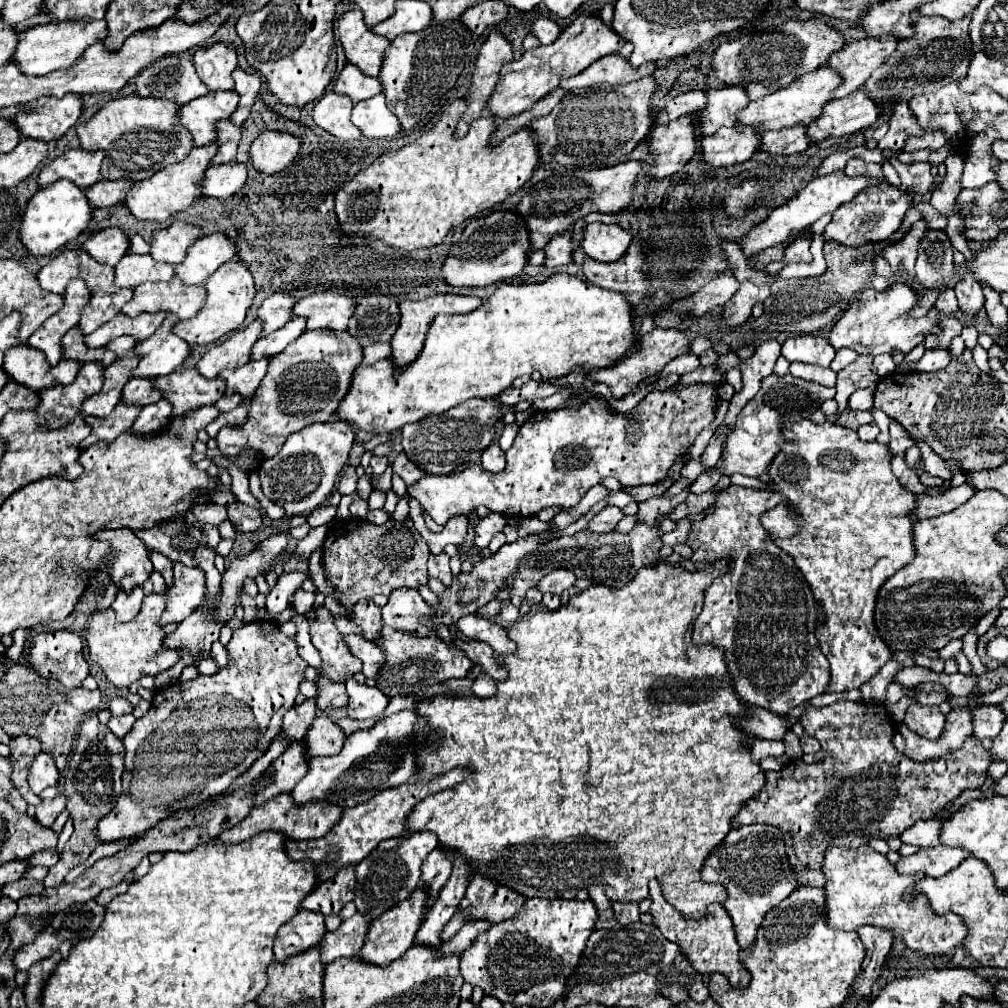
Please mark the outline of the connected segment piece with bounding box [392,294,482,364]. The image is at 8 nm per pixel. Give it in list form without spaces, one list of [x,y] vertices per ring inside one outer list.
[[[434,294],[430,298],[416,300],[416,302],[412,302],[412,300],[400,302],[402,318],[400,318],[400,328],[392,338],[392,358],[396,360],[396,364],[412,362],[418,356],[418,350],[422,350],[426,330],[436,314],[468,314],[470,310],[476,310],[478,306],[482,306],[482,298],[460,296],[460,294]]]

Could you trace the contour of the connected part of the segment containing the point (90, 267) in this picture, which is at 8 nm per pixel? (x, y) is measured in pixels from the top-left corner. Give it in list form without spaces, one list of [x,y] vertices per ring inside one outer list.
[[[82,248],[60,252],[56,258],[52,258],[52,260],[38,272],[40,286],[42,286],[44,290],[56,292],[56,294],[64,294],[64,288],[66,288],[66,284],[68,284],[72,278],[82,278],[82,280],[86,280],[86,284],[88,284],[90,290],[92,290],[90,306],[86,306],[86,310],[82,312],[82,318],[80,318],[80,328],[82,328],[84,334],[90,334],[90,332],[98,330],[104,322],[112,320],[112,318],[122,310],[122,306],[132,298],[132,294],[134,294],[130,288],[116,288],[116,286],[114,286],[114,268],[98,264],[98,262],[96,262],[86,250],[82,250]]]

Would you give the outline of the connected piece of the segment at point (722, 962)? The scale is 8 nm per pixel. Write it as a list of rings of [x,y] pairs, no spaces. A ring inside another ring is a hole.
[[[658,880],[650,882],[650,898],[652,898],[652,908],[650,914],[654,916],[654,926],[664,934],[666,940],[676,942],[682,946],[682,952],[686,954],[686,958],[692,962],[694,970],[700,974],[712,974],[712,972],[720,972],[724,974],[730,984],[734,988],[746,988],[750,984],[750,974],[744,968],[744,964],[740,962],[740,946],[736,942],[736,932],[730,920],[730,914],[726,912],[726,908],[722,904],[714,906],[708,916],[700,918],[700,920],[692,920],[692,918],[683,918],[674,906],[668,904],[668,900],[662,894],[662,886]]]

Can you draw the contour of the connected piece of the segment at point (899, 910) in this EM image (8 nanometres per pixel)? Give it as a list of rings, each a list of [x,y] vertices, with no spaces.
[[[870,846],[860,848],[830,848],[826,850],[824,858],[824,870],[826,870],[826,904],[828,904],[828,922],[830,928],[840,930],[858,930],[862,924],[874,924],[882,928],[894,930],[894,936],[902,936],[906,946],[924,954],[950,954],[954,948],[958,948],[968,932],[966,922],[958,914],[936,914],[928,902],[926,896],[914,894],[914,886],[926,876],[926,874],[900,874],[896,866],[880,852],[872,850]]]

